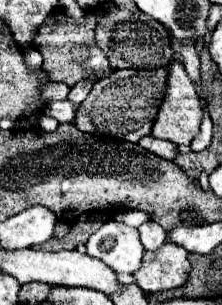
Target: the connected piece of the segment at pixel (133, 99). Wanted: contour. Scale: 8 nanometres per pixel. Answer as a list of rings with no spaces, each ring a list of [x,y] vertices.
[[[167,67],[161,69],[117,69],[111,73],[111,77],[99,79],[87,99],[77,107],[75,115],[75,127],[83,133],[101,135],[111,133],[115,137],[121,137],[125,141],[137,143],[141,137],[151,135],[153,121],[157,117],[159,105],[165,95],[167,87]]]

